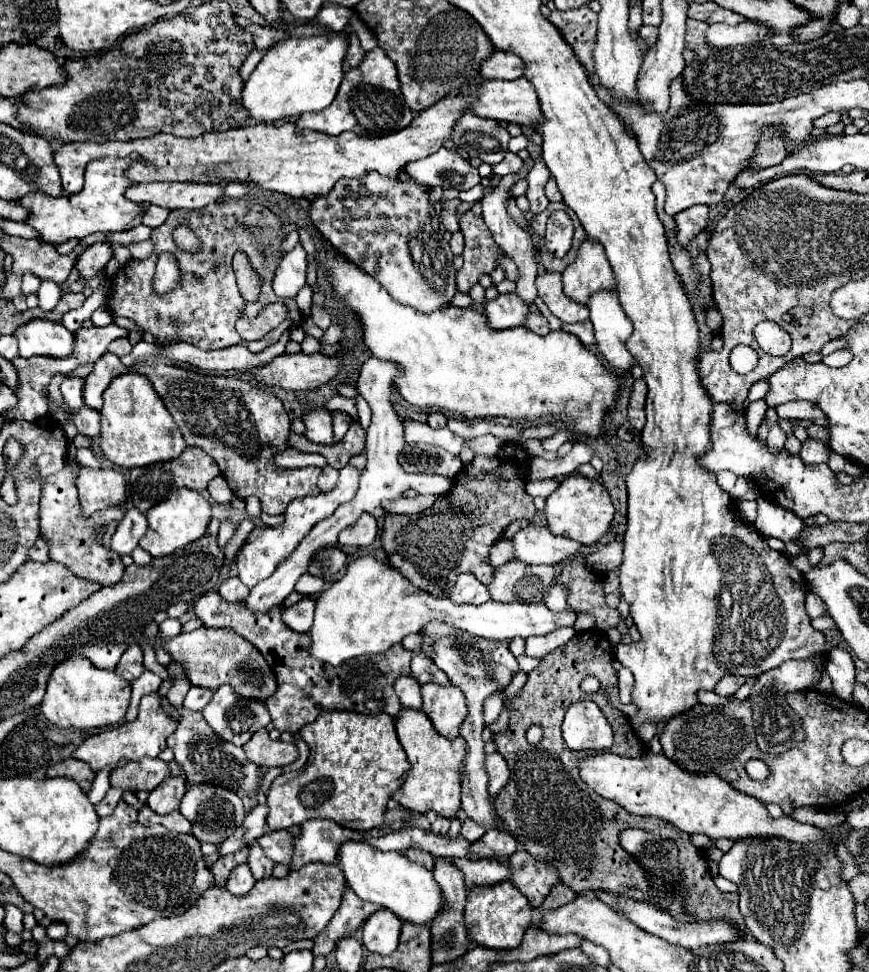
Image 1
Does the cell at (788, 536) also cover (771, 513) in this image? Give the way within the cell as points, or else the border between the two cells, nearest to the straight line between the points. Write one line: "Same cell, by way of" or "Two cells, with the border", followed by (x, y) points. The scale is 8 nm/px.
Same cell, by way of (789, 529)

